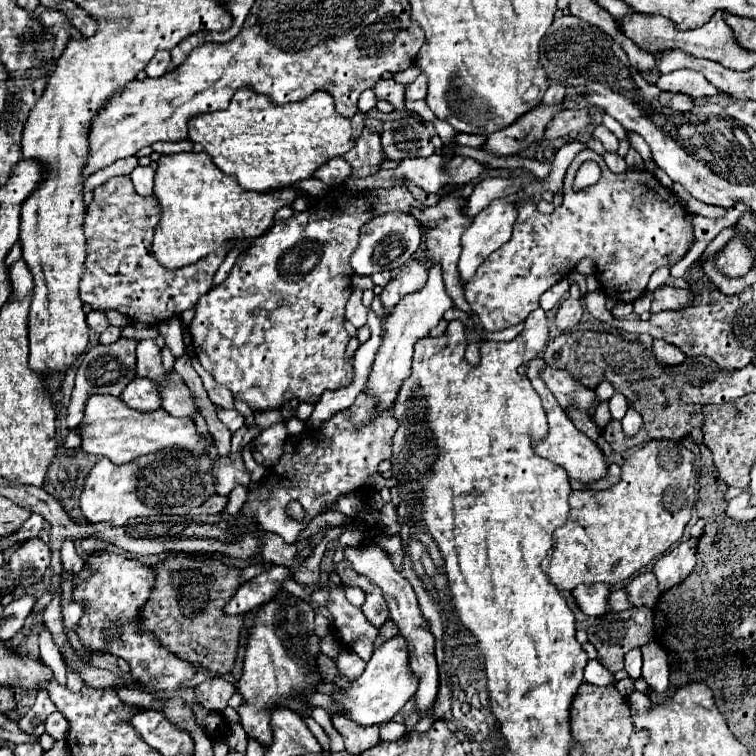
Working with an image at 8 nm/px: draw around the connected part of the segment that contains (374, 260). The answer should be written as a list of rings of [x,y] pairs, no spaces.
[[[386,213],[362,227],[360,233],[360,247],[354,251],[350,263],[354,273],[360,275],[374,275],[376,271],[394,271],[400,269],[420,247],[422,229],[418,227],[418,221],[412,215],[406,213]]]

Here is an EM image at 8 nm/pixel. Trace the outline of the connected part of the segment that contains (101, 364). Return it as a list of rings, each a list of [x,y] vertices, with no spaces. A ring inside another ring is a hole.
[[[118,339],[112,345],[96,345],[82,355],[82,365],[76,371],[76,385],[72,391],[70,405],[68,405],[68,417],[66,417],[68,429],[76,429],[80,425],[80,421],[84,417],[84,405],[90,395],[100,393],[100,395],[118,397],[122,393],[122,389],[132,379],[136,379],[134,359],[136,359],[136,341],[134,339]]]

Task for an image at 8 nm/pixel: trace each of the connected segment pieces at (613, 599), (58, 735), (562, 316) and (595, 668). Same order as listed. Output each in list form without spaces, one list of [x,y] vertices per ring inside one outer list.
[[[616,589],[616,591],[612,591],[612,593],[610,593],[610,601],[608,601],[608,605],[610,605],[610,609],[612,609],[612,611],[622,611],[622,609],[632,607],[632,605],[630,605],[630,601],[628,601],[626,591],[622,591],[622,589]]]
[[[60,711],[52,713],[52,715],[46,719],[46,733],[52,735],[54,739],[66,739],[68,721],[66,721],[66,717],[64,717]]]
[[[568,295],[568,299],[562,301],[562,305],[558,307],[556,311],[556,327],[560,327],[560,331],[570,331],[578,325],[580,317],[584,313],[584,307],[580,303],[580,295],[578,297],[572,297]]]
[[[594,659],[588,661],[584,669],[584,681],[588,681],[590,685],[610,685],[614,683],[614,673],[610,673],[606,667],[602,667],[598,659]]]

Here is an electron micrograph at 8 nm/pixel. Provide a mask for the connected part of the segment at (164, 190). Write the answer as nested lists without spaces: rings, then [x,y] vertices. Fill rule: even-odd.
[[[178,153],[178,155],[162,155],[158,161],[156,171],[156,187],[154,195],[158,203],[162,205],[162,219],[154,233],[154,255],[158,263],[166,269],[178,269],[192,265],[208,255],[208,249],[216,245],[224,245],[228,241],[252,241],[260,235],[264,235],[272,227],[274,213],[284,207],[292,205],[296,199],[296,189],[280,189],[280,191],[268,191],[268,193],[252,193],[240,189],[238,181],[234,177],[224,175],[206,153]]]

